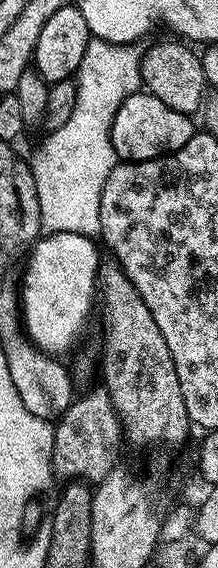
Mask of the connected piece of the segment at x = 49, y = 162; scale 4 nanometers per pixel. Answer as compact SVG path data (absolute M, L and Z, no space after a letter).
M92 38L87 44L75 76L77 99L73 113L61 127L47 135L49 137L29 161L37 187L38 211L41 213L39 228L44 236L69 233L93 237L99 233L101 191L104 190L109 172L119 163L111 141L112 121L121 103L142 88L139 65L145 52L145 47L142 45L143 43L139 41L128 45L113 45L99 38Z

